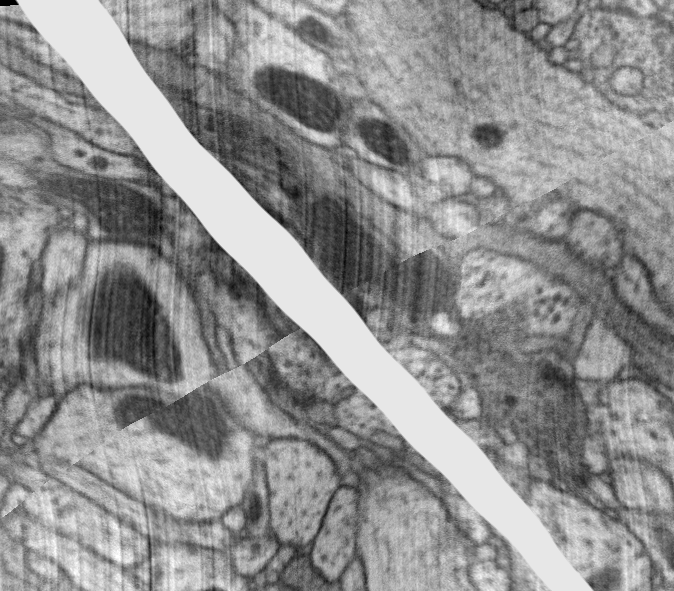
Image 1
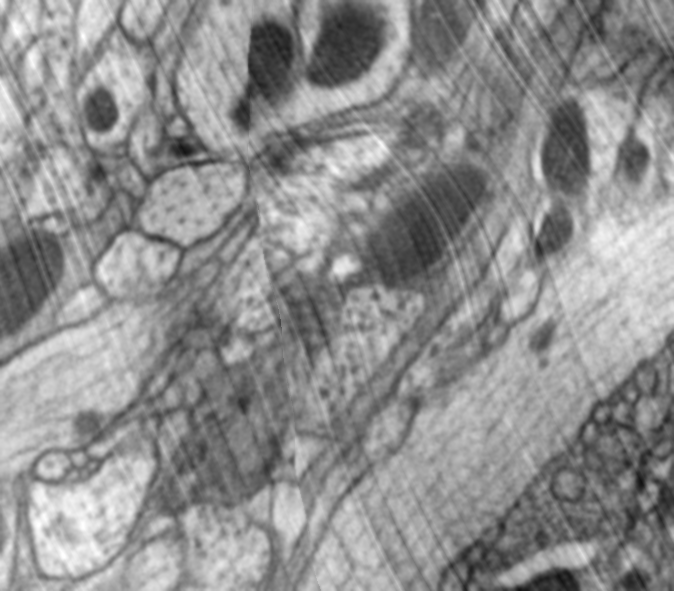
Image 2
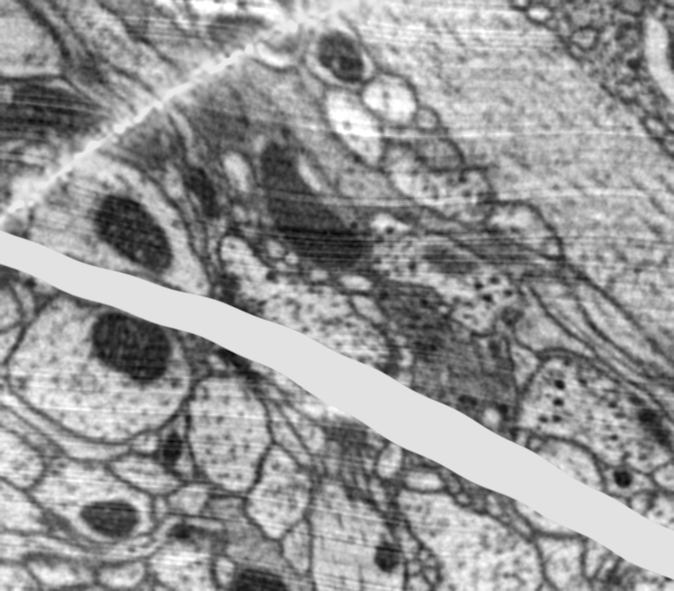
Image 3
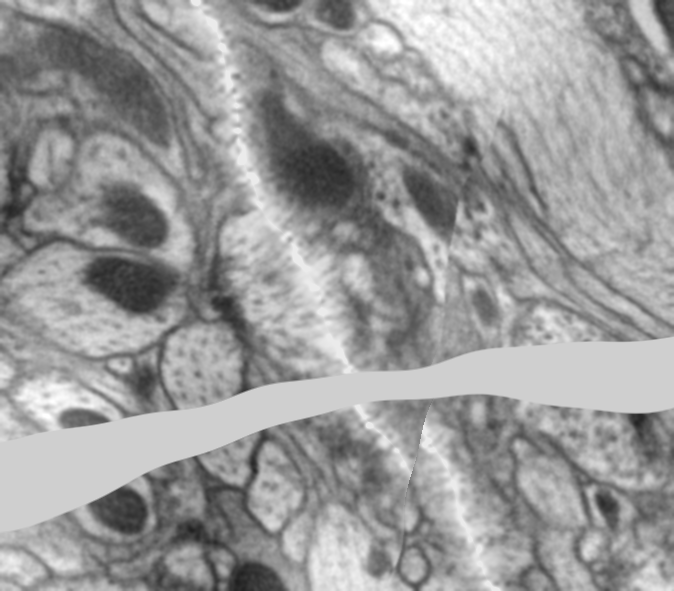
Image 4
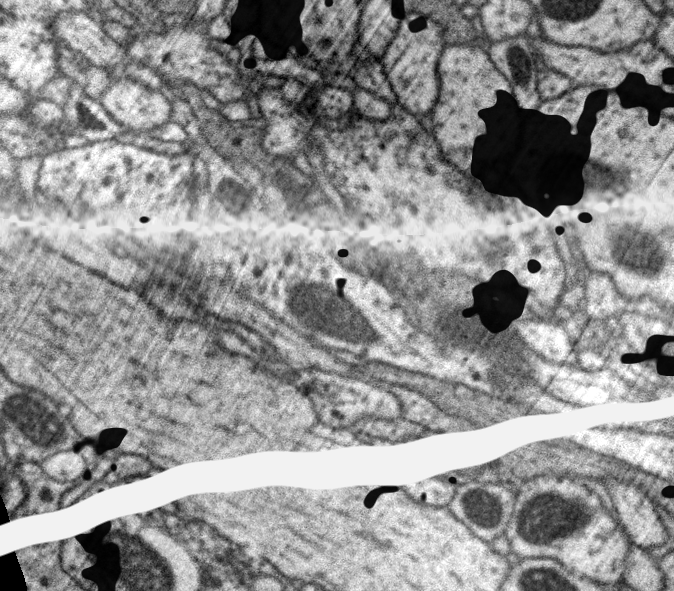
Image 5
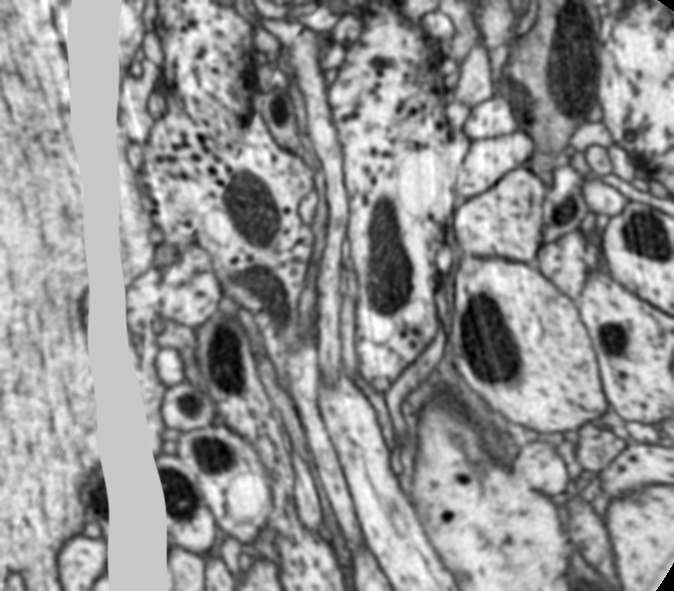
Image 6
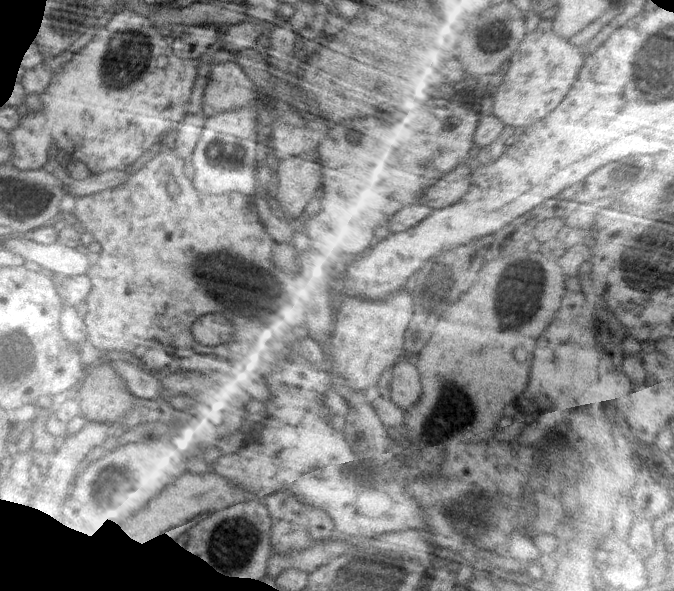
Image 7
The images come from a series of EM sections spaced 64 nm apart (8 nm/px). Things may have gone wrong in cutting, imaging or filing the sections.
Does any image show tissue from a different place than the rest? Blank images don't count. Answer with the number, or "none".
7

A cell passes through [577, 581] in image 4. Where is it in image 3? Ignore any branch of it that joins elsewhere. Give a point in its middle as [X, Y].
[565, 554]

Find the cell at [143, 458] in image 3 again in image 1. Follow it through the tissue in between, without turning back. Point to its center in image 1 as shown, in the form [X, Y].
[252, 556]

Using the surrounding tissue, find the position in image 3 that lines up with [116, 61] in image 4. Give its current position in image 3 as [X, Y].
[95, 118]

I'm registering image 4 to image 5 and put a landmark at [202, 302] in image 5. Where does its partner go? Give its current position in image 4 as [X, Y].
[562, 262]

